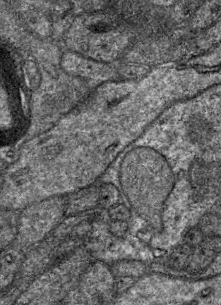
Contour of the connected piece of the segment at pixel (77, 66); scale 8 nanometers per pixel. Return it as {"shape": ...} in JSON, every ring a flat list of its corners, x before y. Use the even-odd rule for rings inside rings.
{"shape":[[63,50,60,66,67,74,84,79,91,90,120,79,117,64,95,61,70,50]]}

